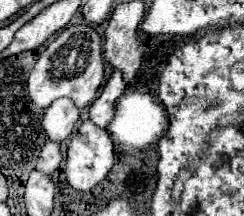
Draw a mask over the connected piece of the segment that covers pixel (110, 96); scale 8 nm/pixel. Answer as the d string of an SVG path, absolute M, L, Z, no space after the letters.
M114 71L112 77L108 79L108 83L104 85L100 97L90 105L88 119L90 119L96 127L106 129L106 125L112 121L114 109L116 109L116 101L118 101L118 97L124 93L124 89L126 89L126 83L122 81L122 73L120 73L120 71Z

